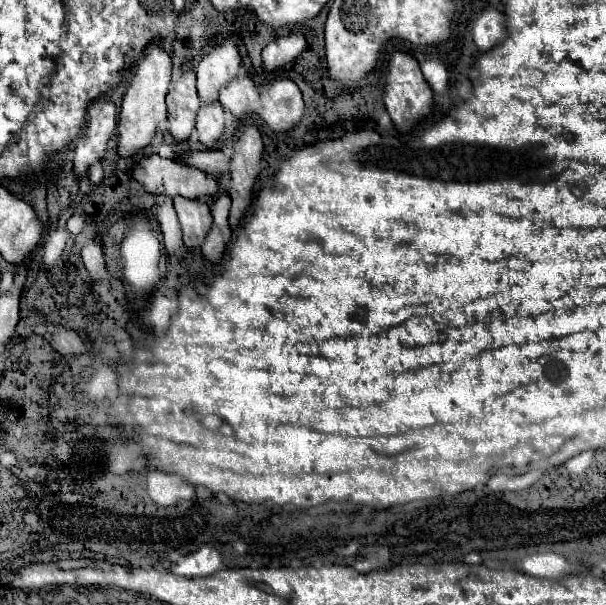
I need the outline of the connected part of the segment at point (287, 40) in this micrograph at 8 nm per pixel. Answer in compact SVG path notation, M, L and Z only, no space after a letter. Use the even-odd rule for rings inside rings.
M301 32L277 38L269 46L263 48L263 66L267 70L277 70L297 58L305 48L305 36Z

